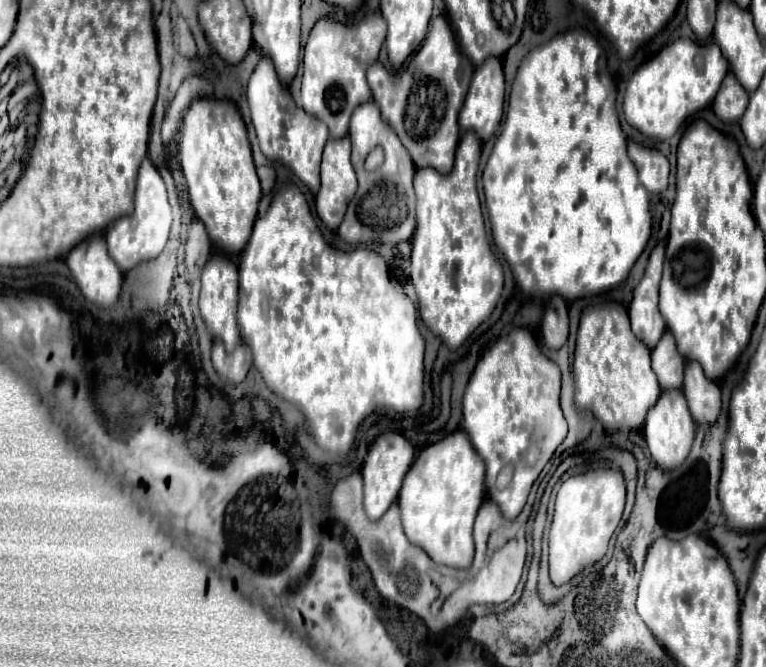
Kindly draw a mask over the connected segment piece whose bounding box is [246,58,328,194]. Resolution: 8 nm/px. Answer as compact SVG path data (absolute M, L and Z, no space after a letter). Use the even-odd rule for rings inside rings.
M260 58L254 74L250 76L246 98L262 154L292 168L292 172L316 194L316 190L320 188L322 150L328 140L328 128L324 126L324 122L308 116L294 104L288 88L280 84L270 58Z

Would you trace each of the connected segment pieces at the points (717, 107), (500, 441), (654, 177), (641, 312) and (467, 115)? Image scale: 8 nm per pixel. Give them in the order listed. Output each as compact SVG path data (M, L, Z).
M728 72L714 98L714 114L722 122L738 122L746 106L748 106L748 92L742 88L736 76Z
M516 328L480 358L462 404L462 428L486 460L488 498L498 504L504 518L514 520L534 480L568 432L560 410L560 370L540 352L528 330Z
M630 142L628 144L628 156L638 170L640 182L644 184L644 188L650 194L658 194L658 192L664 192L668 188L670 164L662 152L650 150L650 148L636 144L636 142Z
M658 244L648 258L644 278L634 288L634 298L628 310L632 332L650 350L656 346L656 342L660 342L666 330L664 318L658 312L658 284L662 278L662 264L664 264L664 244Z
M488 58L482 66L476 68L464 106L460 110L458 122L460 122L460 132L472 130L480 140L488 140L494 136L494 132L500 126L504 114L504 74L502 74L502 64L498 58Z

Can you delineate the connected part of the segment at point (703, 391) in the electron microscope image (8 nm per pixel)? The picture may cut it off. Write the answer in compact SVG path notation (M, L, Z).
M688 362L682 392L696 422L714 424L720 416L720 388L708 380L698 362Z

